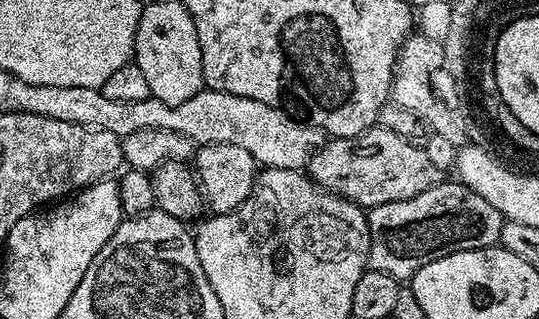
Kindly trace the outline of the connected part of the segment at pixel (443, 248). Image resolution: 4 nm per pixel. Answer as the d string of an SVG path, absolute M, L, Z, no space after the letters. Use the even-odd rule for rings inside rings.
M441 180L437 186L426 188L424 192L418 192L416 196L373 206L367 211L368 254L366 262L371 269L397 276L411 276L418 268L442 256L450 256L454 252L467 250L483 250L493 245L500 227L506 221L504 215L499 214L486 200L482 200L482 196L478 196L478 192L474 192L463 182L451 181Z

